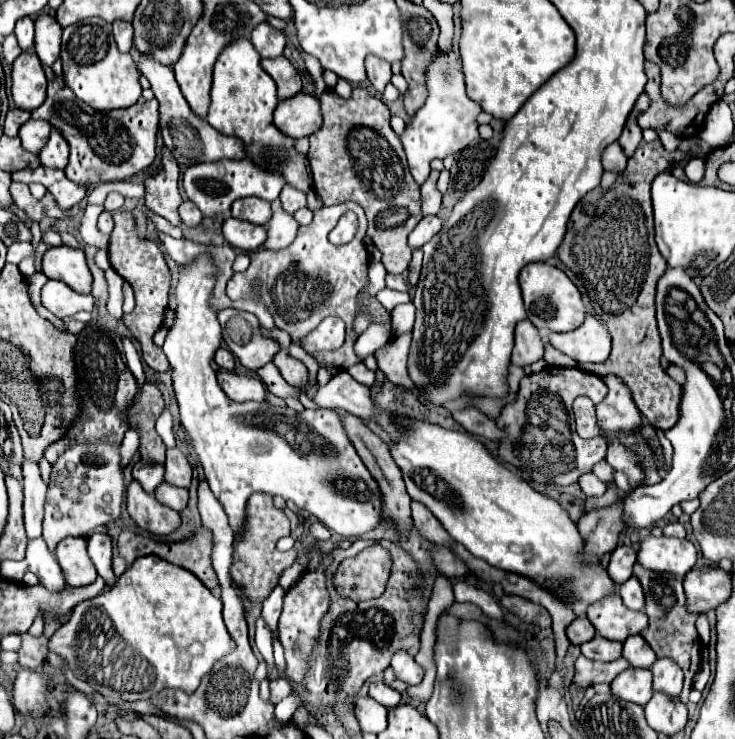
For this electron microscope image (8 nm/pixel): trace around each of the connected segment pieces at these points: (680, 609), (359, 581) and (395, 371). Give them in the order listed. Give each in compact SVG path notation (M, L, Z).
M635 564L635 576L639 578L643 590L645 590L645 612L649 616L649 626L641 632L641 636L647 640L647 644L653 648L657 656L667 656L675 660L681 670L685 672L685 684L681 690L679 700L683 704L689 702L689 692L691 692L691 680L695 672L699 670L699 650L701 650L701 640L695 630L695 620L697 614L687 608L687 598L683 592L683 584L677 576L671 576L667 572L651 572L645 570L641 564Z
M375 544L359 552L359 572L353 572L353 600L379 598L391 576L391 554Z
M405 332L405 334L391 338L385 346L381 346L375 352L375 358L379 362L379 370L385 374L385 378L391 384L403 386L407 390L417 390L415 382L411 380L407 372L409 348L411 348L411 332Z

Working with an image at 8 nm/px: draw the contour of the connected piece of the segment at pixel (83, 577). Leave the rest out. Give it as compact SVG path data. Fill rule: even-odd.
M75 536L63 538L55 548L55 556L69 586L75 588L85 586L97 578L95 566L87 556L85 538L75 538Z

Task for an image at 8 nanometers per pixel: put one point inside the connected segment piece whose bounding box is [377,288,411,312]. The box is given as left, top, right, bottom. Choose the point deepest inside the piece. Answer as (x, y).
(389, 298)

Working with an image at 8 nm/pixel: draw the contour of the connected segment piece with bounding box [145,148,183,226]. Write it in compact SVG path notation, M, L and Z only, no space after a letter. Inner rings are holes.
M163 148L163 170L145 180L145 188L147 188L145 204L149 210L167 218L175 226L179 224L177 208L183 202L177 182L179 182L177 160L171 156L167 148Z

